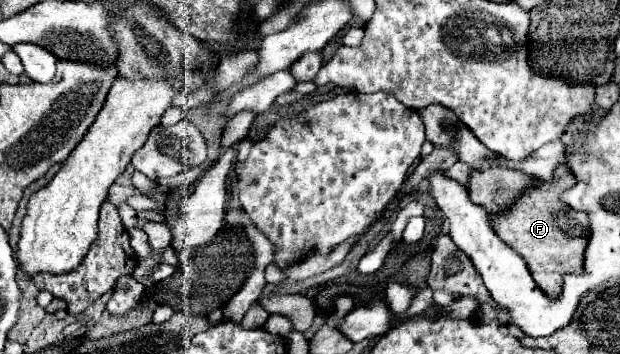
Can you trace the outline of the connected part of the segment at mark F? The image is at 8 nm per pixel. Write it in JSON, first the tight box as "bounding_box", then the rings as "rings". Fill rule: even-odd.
{"bounding_box":[492,166,590,296],"rings":[[[558,166],[554,182],[540,182],[536,188],[526,190],[506,214],[492,216],[496,234],[526,260],[532,278],[536,280],[538,288],[546,292],[546,296],[558,296],[558,292],[562,292],[562,276],[582,272],[586,240],[590,238],[588,216],[584,212],[568,212],[570,206],[562,204],[560,200],[560,194],[572,186],[574,174],[570,168]]]}

